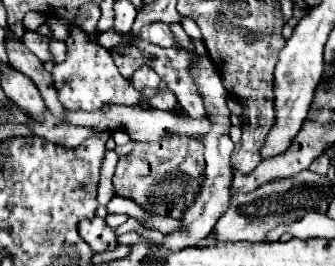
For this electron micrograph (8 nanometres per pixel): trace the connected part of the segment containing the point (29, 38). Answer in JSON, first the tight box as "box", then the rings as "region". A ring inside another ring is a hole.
{"box":[21,30,53,62],"region":[[[27,30],[21,40],[23,40],[25,46],[27,46],[35,56],[39,56],[43,62],[53,60],[53,58],[51,58],[51,52],[49,52],[49,38],[45,38],[45,36],[37,34],[37,32]]]}

